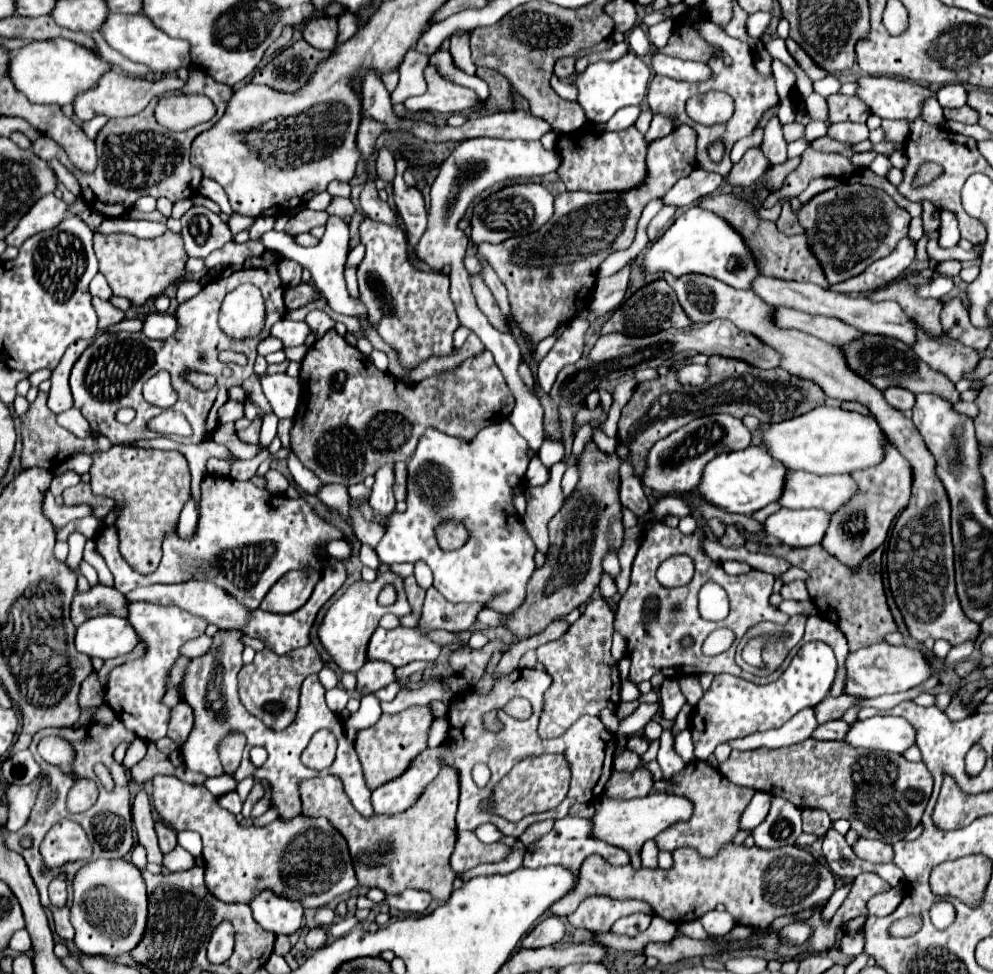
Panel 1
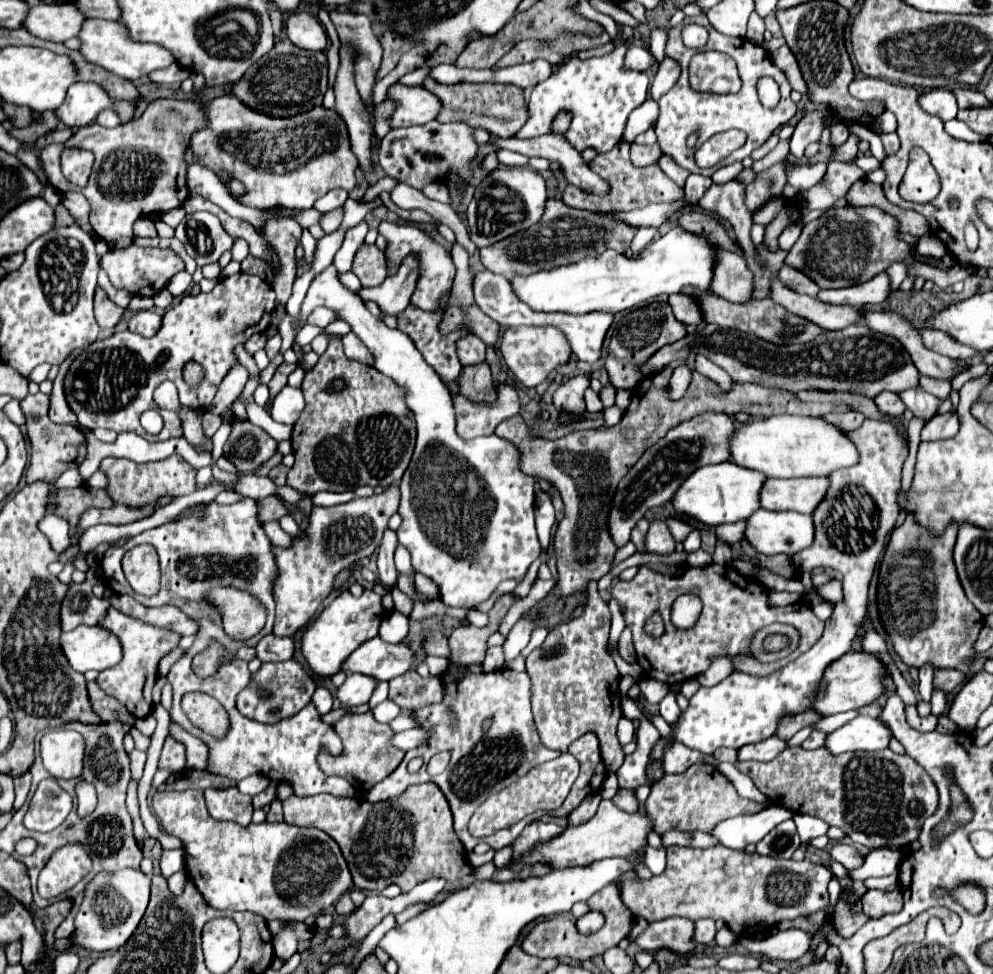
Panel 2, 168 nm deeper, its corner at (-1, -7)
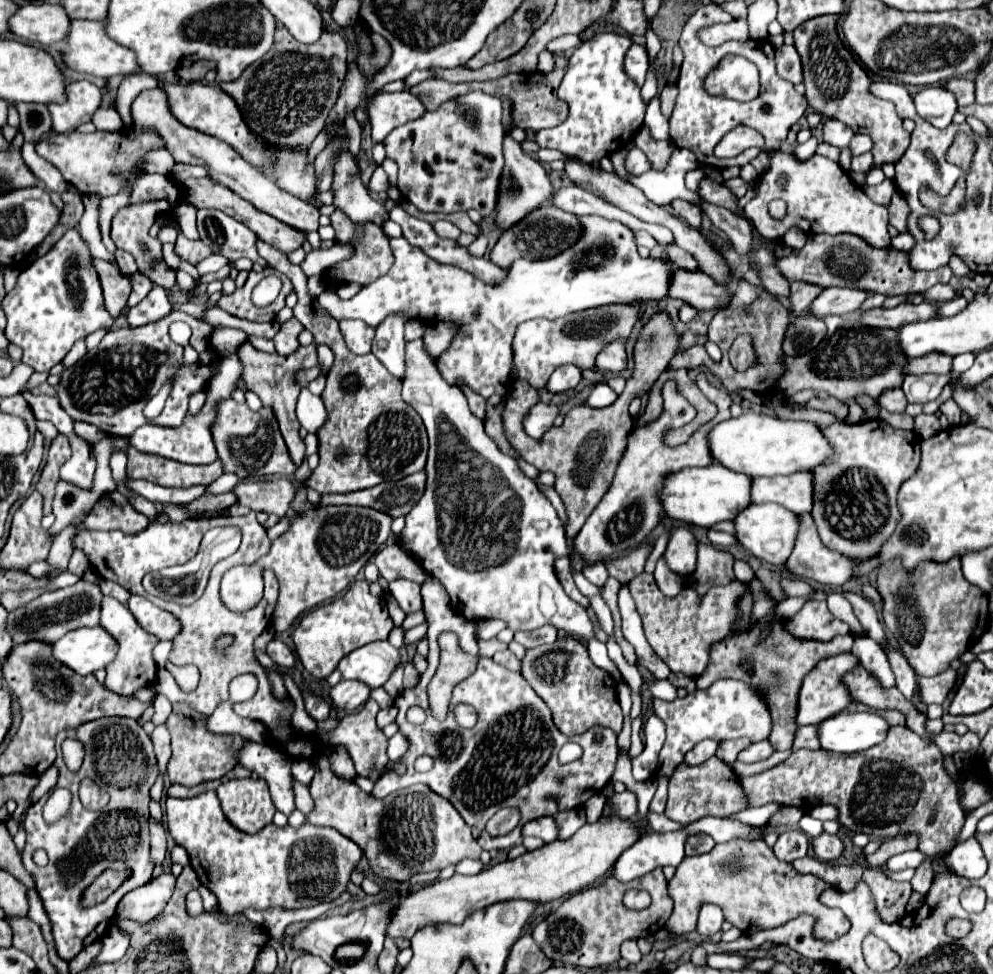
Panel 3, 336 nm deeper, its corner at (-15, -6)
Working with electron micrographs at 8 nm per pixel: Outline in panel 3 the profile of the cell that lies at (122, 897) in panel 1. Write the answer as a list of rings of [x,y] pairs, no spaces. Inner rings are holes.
[[[165,872],[155,880],[151,880],[149,884],[139,886],[135,892],[125,894],[125,898],[119,902],[117,916],[131,918],[137,922],[151,920],[169,902],[173,888],[175,888],[175,876],[173,872]]]

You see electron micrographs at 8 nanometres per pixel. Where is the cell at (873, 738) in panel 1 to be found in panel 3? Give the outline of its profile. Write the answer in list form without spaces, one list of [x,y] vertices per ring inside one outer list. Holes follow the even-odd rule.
[[[841,712],[817,726],[819,744],[829,752],[867,750],[887,736],[889,724],[877,712]]]

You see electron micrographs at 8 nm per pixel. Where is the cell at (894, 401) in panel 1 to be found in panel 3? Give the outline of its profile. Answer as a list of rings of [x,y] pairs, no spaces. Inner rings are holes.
[[[891,388],[891,390],[885,390],[877,398],[877,404],[881,408],[885,408],[887,412],[903,412],[905,406],[907,406],[907,398],[905,398],[905,394],[903,394],[901,388]]]

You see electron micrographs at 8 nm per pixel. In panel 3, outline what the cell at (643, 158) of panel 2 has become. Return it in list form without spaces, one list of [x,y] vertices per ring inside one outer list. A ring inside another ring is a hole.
[[[631,148],[627,158],[625,158],[625,170],[629,174],[643,174],[643,172],[647,172],[649,170],[647,156],[639,148]]]

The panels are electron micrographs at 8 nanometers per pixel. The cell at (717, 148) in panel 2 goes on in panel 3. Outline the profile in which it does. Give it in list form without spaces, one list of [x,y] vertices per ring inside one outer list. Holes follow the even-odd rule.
[[[737,126],[729,130],[715,146],[715,154],[735,156],[749,146],[757,146],[770,154],[769,170],[759,180],[757,196],[749,204],[745,204],[743,210],[743,216],[753,222],[759,234],[769,240],[781,240],[789,228],[797,226],[805,234],[855,234],[875,248],[885,248],[891,244],[891,236],[887,232],[887,208],[871,202],[863,188],[859,188],[839,164],[819,154],[815,154],[807,162],[797,162],[793,154],[781,150],[769,151],[765,149],[763,136],[749,126]],[[781,176],[787,178],[785,184],[779,182]],[[775,198],[785,200],[789,206],[789,214],[783,220],[771,218],[767,212],[767,204]]]

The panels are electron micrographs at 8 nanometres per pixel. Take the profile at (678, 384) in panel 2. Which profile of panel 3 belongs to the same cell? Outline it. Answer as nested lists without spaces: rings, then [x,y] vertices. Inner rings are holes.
[[[699,374],[695,382],[697,382],[697,388],[719,408],[717,416],[711,422],[699,426],[685,444],[675,446],[675,448],[665,446],[663,430],[681,426],[679,412],[695,412],[693,406],[681,394],[677,394],[671,384],[665,386],[663,414],[655,422],[649,422],[639,428],[635,426],[629,432],[625,454],[619,460],[619,466],[615,470],[615,478],[613,478],[609,490],[605,492],[605,496],[597,504],[597,508],[591,512],[591,516],[583,524],[581,532],[573,538],[573,550],[577,550],[577,554],[583,558],[583,562],[595,564],[613,554],[627,552],[627,550],[631,550],[631,546],[639,546],[639,542],[643,542],[643,538],[647,538],[651,534],[651,530],[655,530],[655,526],[659,524],[657,492],[661,490],[663,478],[667,474],[673,474],[675,470],[683,470],[687,466],[711,464],[711,454],[707,454],[707,430],[711,430],[711,426],[715,426],[717,422],[731,418],[731,412],[729,412],[731,396],[725,388],[711,386],[703,374]]]

